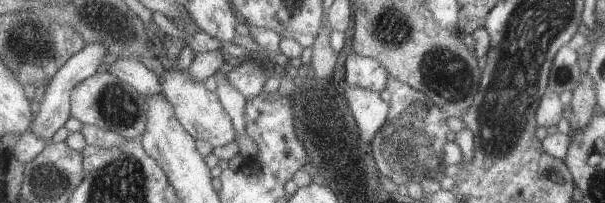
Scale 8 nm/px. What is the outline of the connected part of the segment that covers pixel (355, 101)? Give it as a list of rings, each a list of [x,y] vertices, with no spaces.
[[[348,85],[343,91],[350,113],[358,127],[361,141],[371,144],[377,132],[386,128],[391,106],[378,91],[352,85]]]

